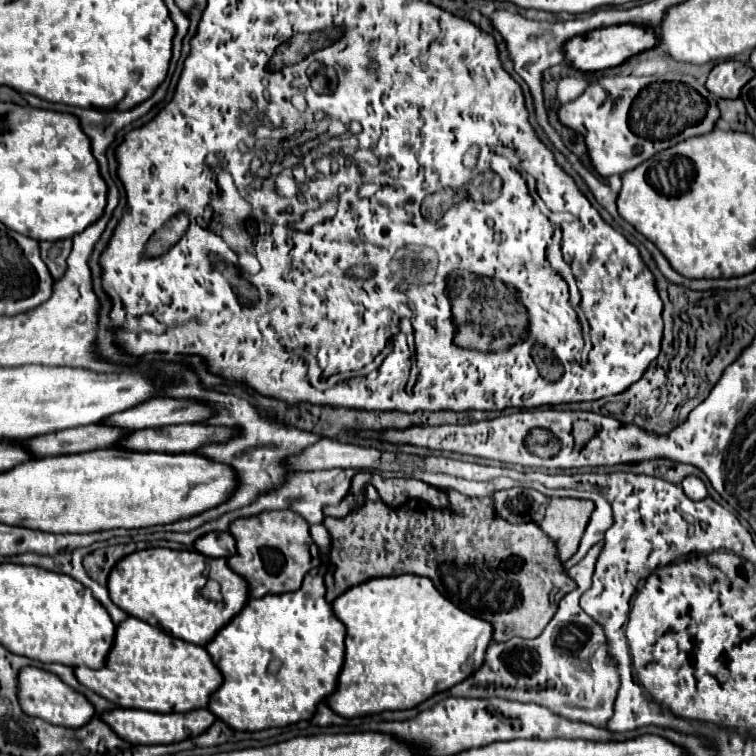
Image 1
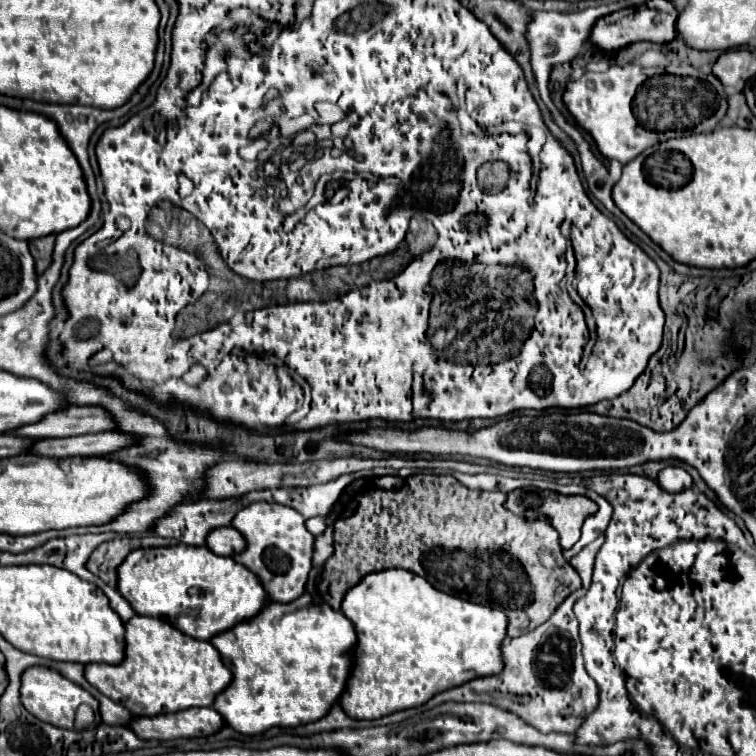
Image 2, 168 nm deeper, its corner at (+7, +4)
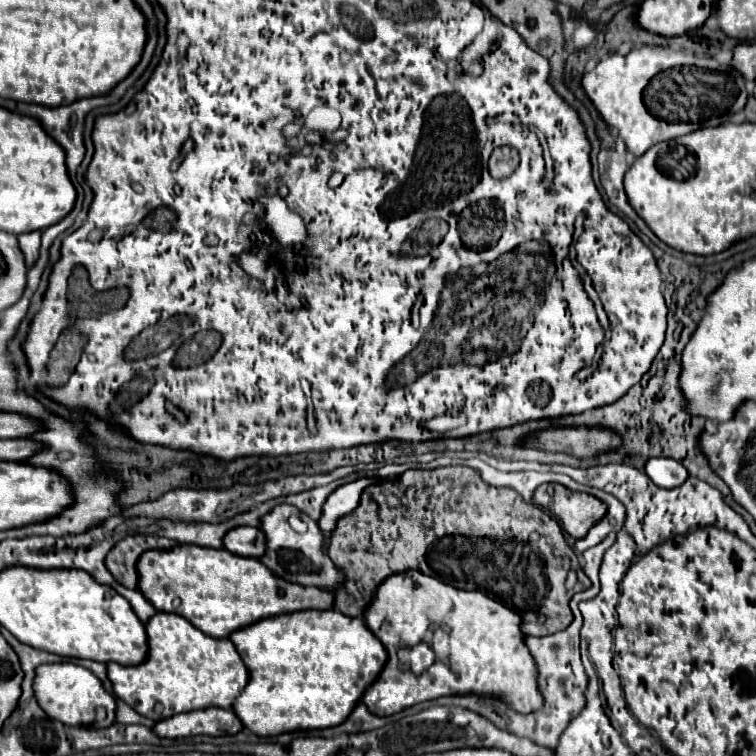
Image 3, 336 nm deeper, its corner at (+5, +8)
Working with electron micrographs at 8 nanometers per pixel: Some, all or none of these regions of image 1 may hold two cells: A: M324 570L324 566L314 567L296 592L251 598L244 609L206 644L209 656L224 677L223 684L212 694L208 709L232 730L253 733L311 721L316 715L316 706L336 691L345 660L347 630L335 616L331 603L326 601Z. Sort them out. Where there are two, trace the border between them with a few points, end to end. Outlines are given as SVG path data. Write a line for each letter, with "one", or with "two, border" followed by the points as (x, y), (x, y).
A: one

